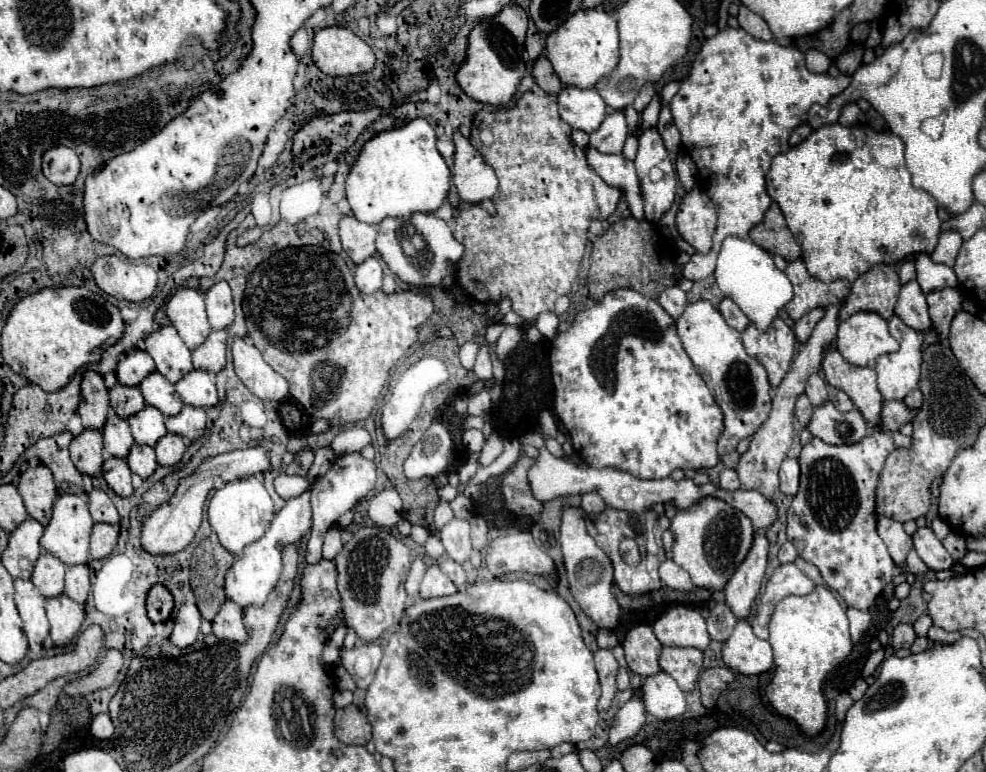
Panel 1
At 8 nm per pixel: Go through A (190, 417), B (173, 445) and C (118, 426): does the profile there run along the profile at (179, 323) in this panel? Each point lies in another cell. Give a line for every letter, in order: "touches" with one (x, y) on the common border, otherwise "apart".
A: apart
B: apart
C: apart

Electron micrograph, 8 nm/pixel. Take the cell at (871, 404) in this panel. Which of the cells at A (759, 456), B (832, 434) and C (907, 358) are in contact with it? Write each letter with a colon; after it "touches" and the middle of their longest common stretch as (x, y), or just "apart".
A: touches (822, 357)
B: touches (863, 418)
C: touches (876, 384)

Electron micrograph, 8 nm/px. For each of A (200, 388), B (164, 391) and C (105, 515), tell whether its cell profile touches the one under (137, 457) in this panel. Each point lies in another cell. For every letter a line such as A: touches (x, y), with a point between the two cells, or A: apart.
A: apart
B: apart
C: apart

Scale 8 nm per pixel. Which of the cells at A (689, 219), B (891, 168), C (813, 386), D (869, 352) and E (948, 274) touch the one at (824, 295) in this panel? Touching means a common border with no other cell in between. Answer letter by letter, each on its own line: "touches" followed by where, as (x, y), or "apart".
A: apart
B: touches (820, 279)
C: apart
D: apart
E: apart

